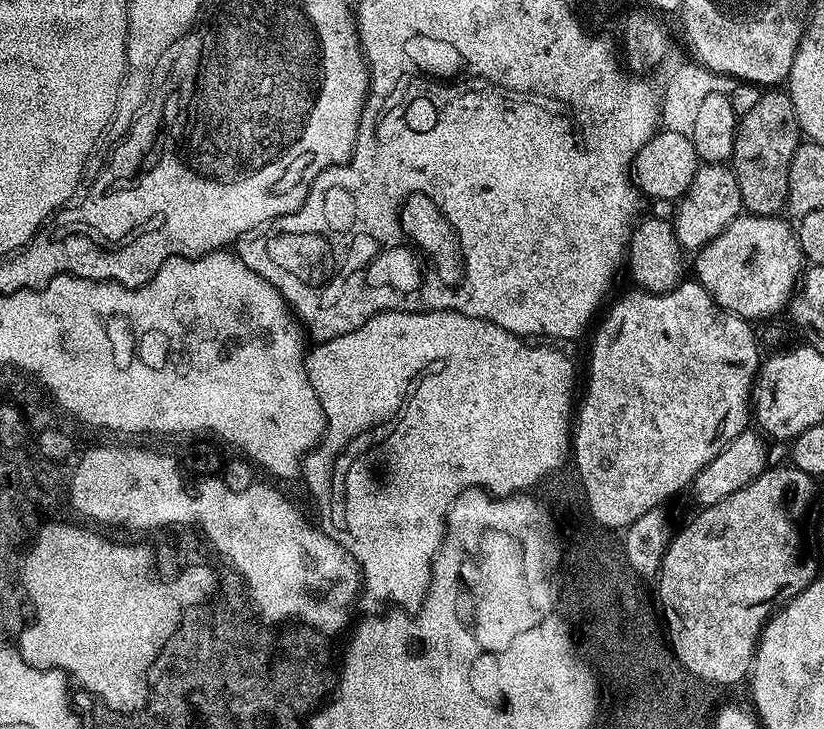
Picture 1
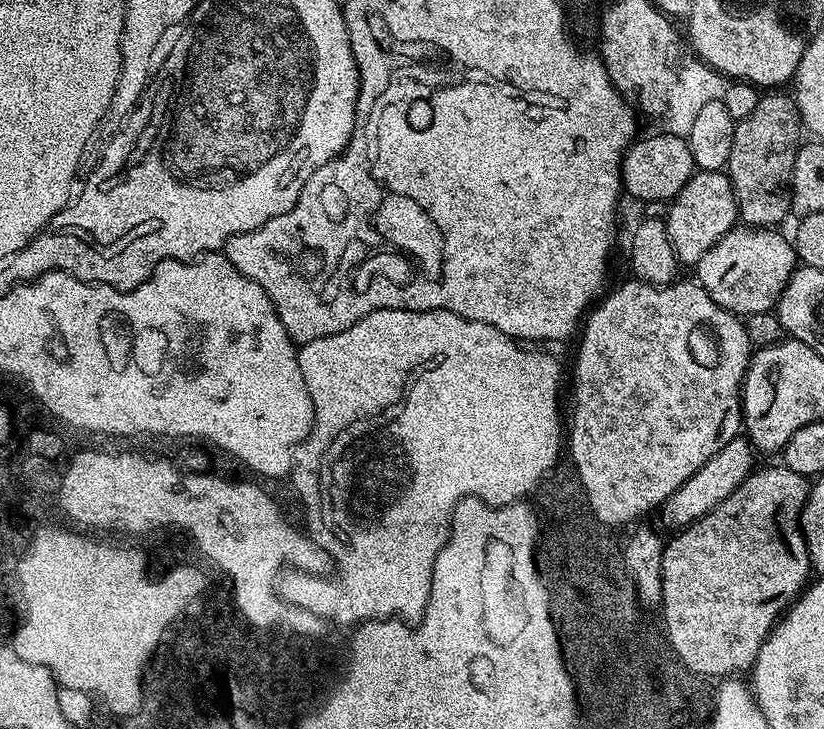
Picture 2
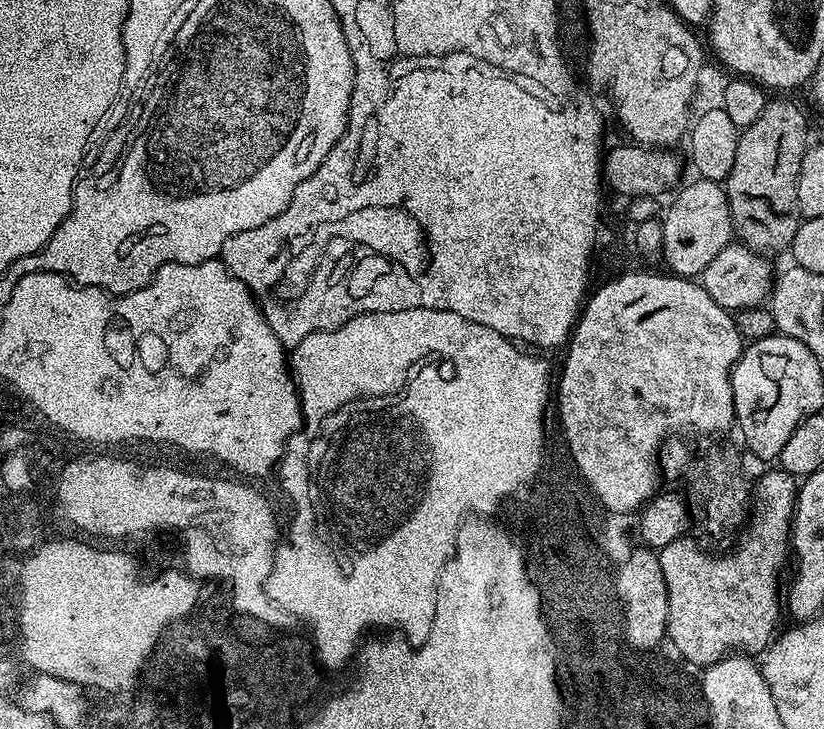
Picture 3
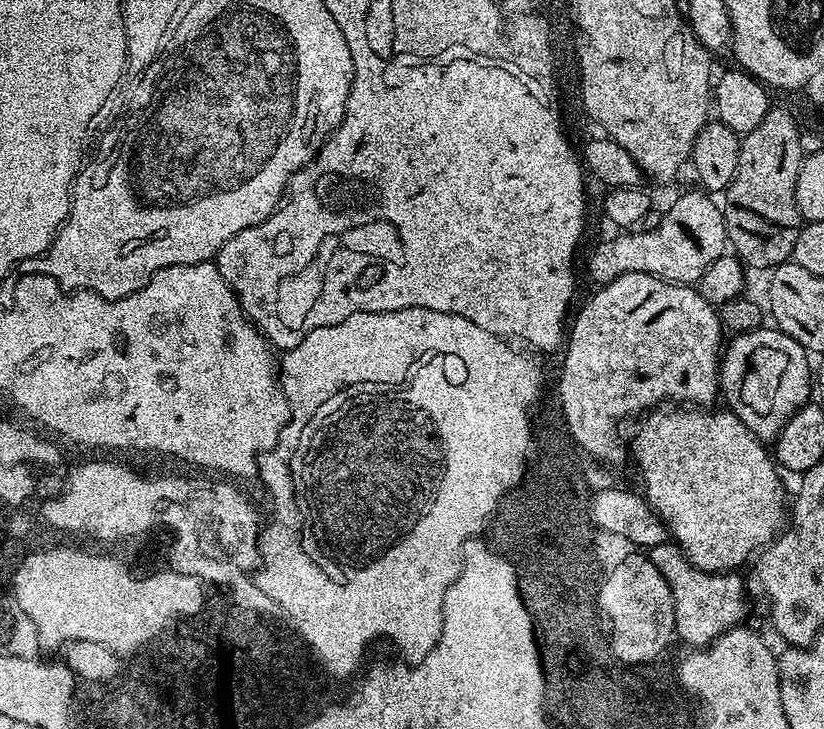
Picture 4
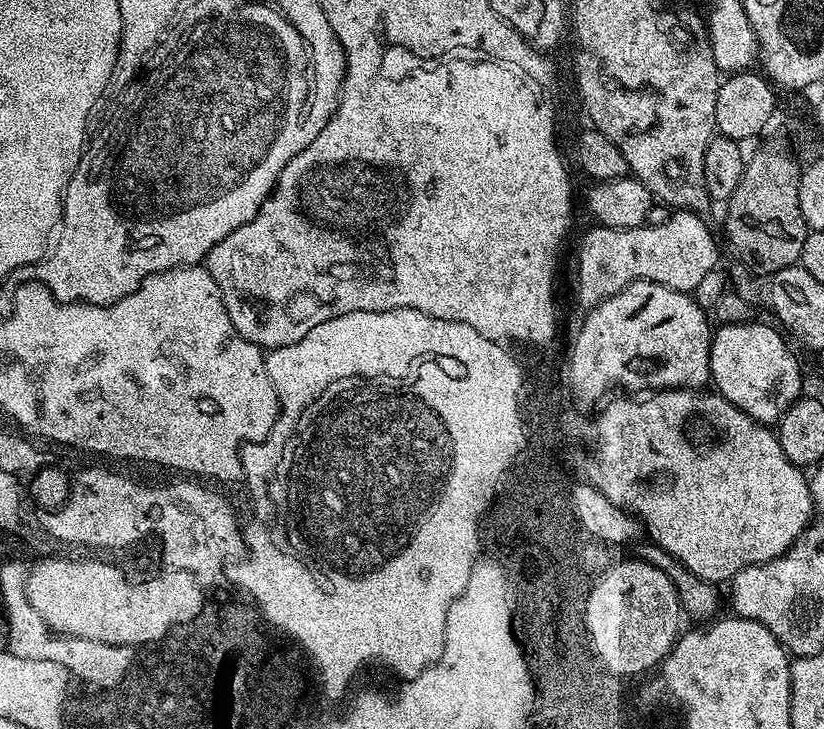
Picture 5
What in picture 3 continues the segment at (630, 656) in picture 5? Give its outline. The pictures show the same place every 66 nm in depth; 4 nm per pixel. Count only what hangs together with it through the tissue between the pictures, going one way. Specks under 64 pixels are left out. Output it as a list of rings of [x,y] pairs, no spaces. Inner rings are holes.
[[[647,546],[633,547],[630,558],[614,577],[614,591],[622,605],[624,639],[633,649],[652,650],[668,631],[668,591],[659,555]]]

